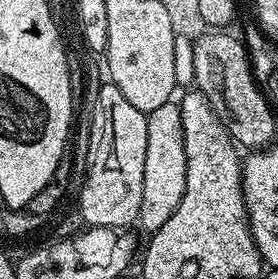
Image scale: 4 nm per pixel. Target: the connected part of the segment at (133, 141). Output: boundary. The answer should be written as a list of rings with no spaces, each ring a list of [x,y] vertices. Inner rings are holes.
[[[112,81],[102,82],[95,98],[97,120],[91,123],[84,179],[79,186],[83,218],[92,219],[99,227],[129,229],[138,222],[143,203],[148,117],[146,112],[135,109]]]

